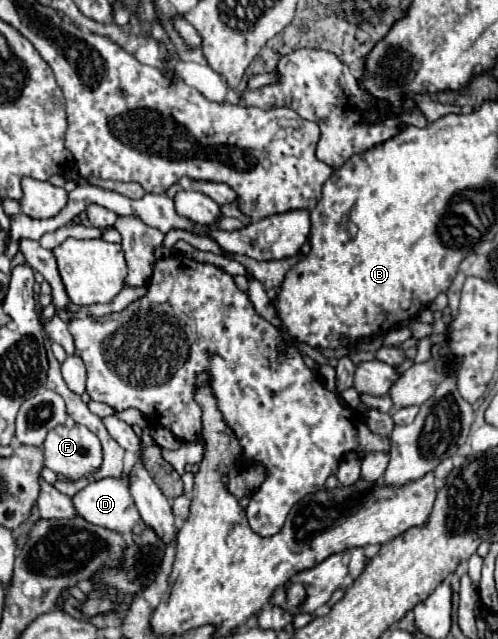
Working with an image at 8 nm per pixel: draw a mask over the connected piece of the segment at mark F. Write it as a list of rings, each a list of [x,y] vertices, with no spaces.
[[[61,425],[51,429],[43,443],[43,451],[45,451],[45,467],[55,471],[57,475],[63,475],[67,481],[79,481],[83,477],[91,479],[103,461],[101,441],[97,441],[97,435],[85,429],[83,425],[71,425],[71,427]]]

